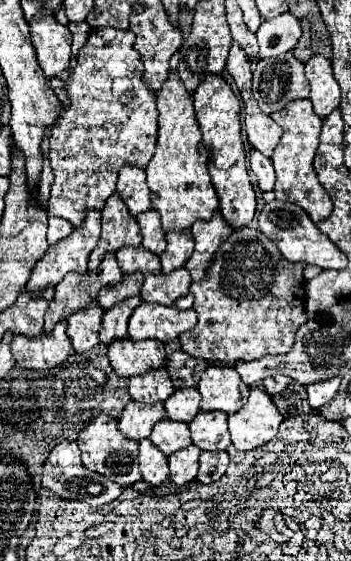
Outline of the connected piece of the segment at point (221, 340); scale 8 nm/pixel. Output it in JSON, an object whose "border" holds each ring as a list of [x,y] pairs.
{"border":[[[255,228],[233,230],[217,250],[205,278],[191,282],[189,294],[175,302],[179,310],[193,308],[199,316],[197,326],[179,336],[181,348],[195,358],[209,360],[209,364],[223,366],[267,354],[287,354],[297,328],[307,320],[303,268],[303,262],[285,260],[263,232]]]}

